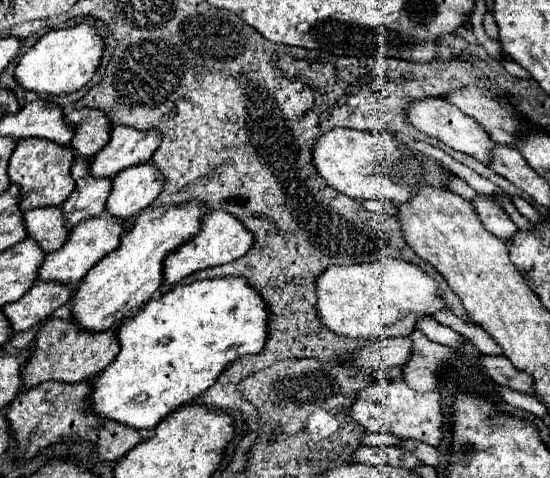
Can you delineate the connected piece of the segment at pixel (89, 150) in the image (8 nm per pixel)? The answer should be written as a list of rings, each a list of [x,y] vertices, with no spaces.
[[[83,107],[79,111],[75,109],[65,119],[77,127],[71,149],[83,157],[97,155],[97,151],[101,151],[111,139],[111,119],[107,111],[97,107]]]

